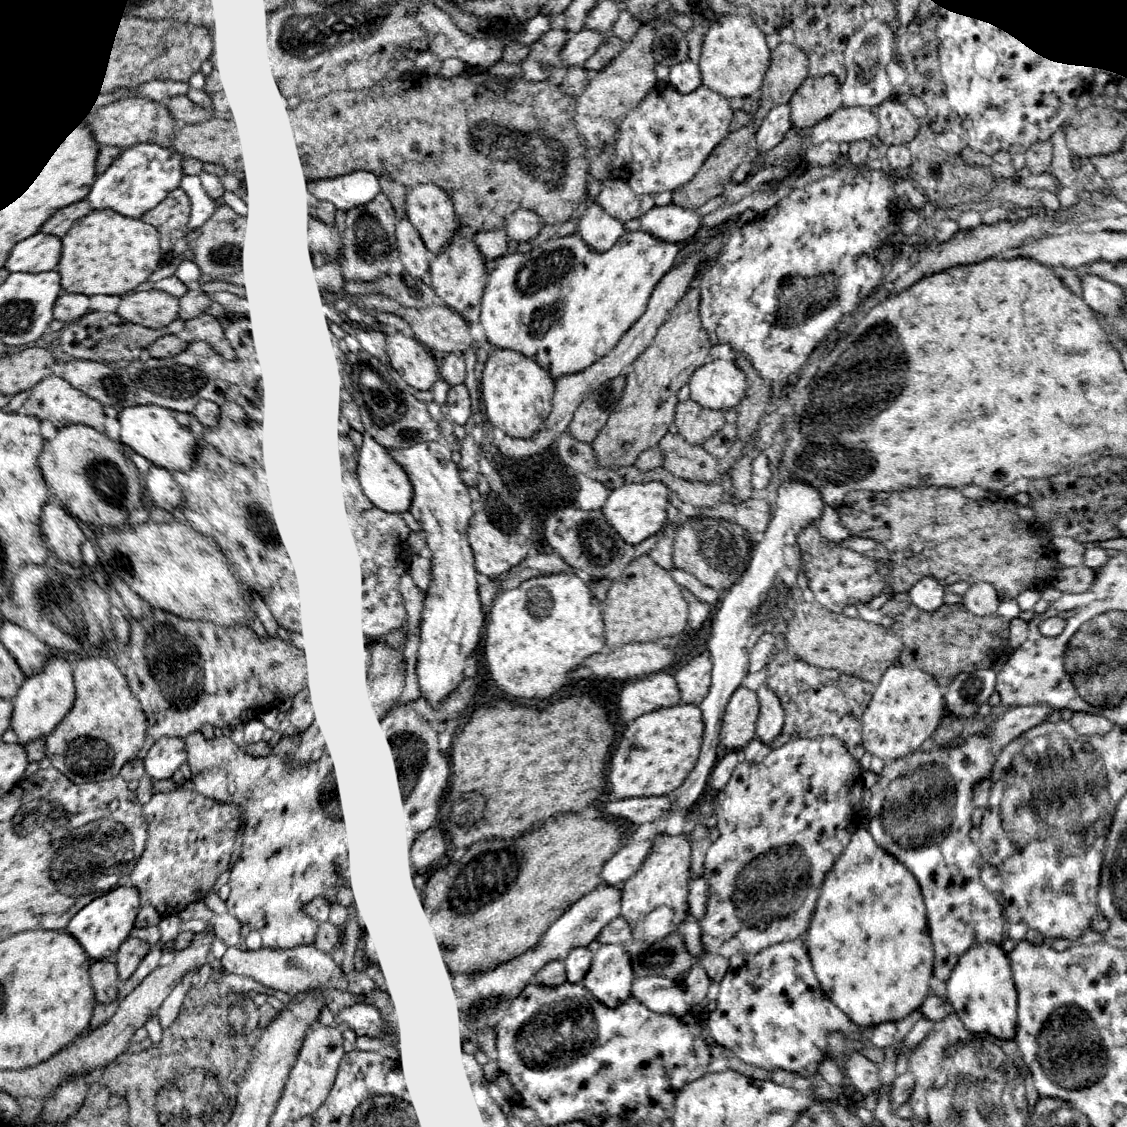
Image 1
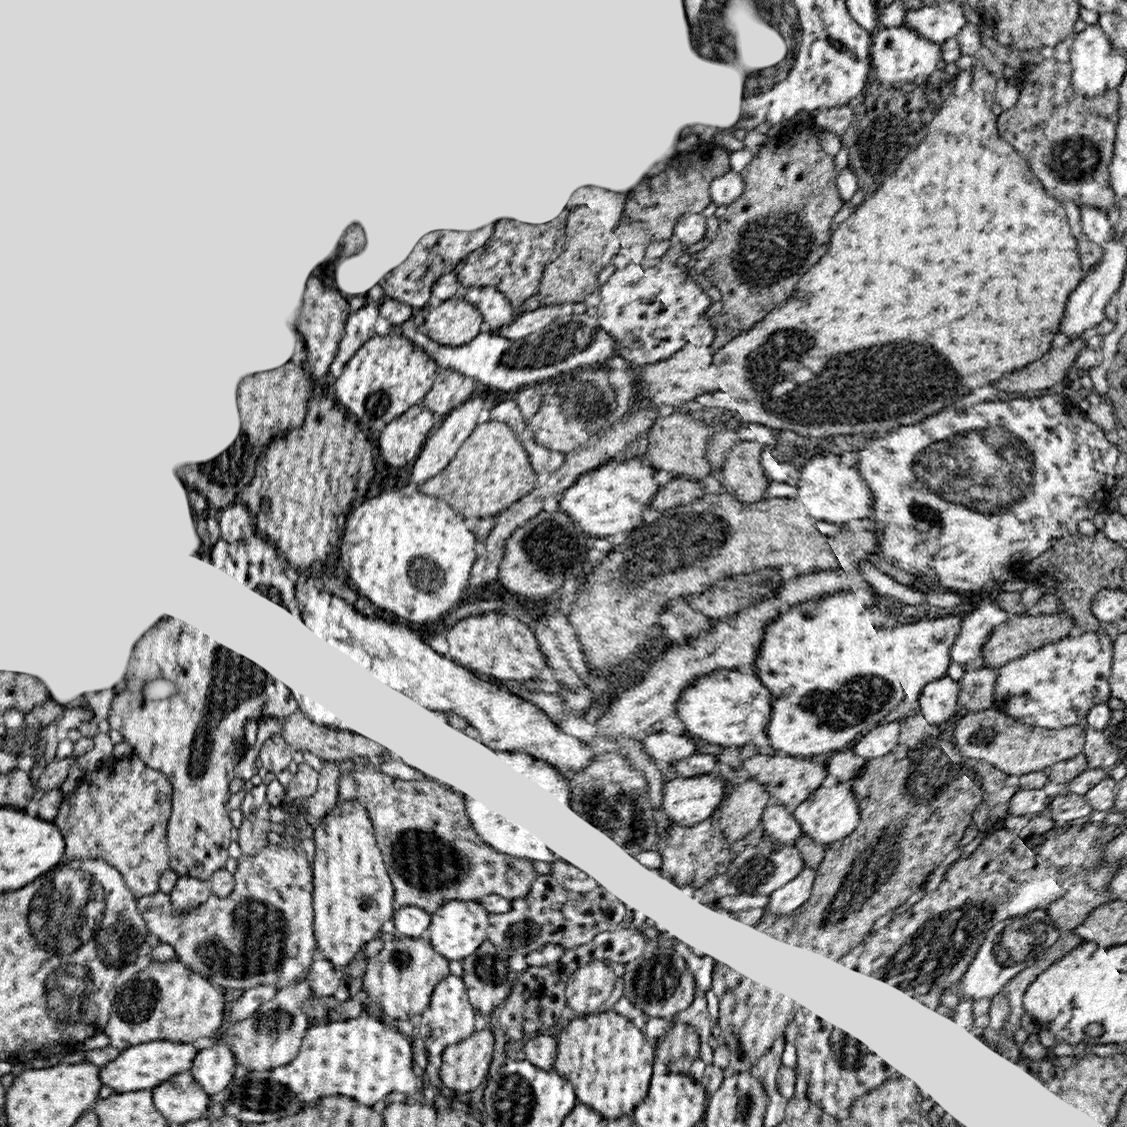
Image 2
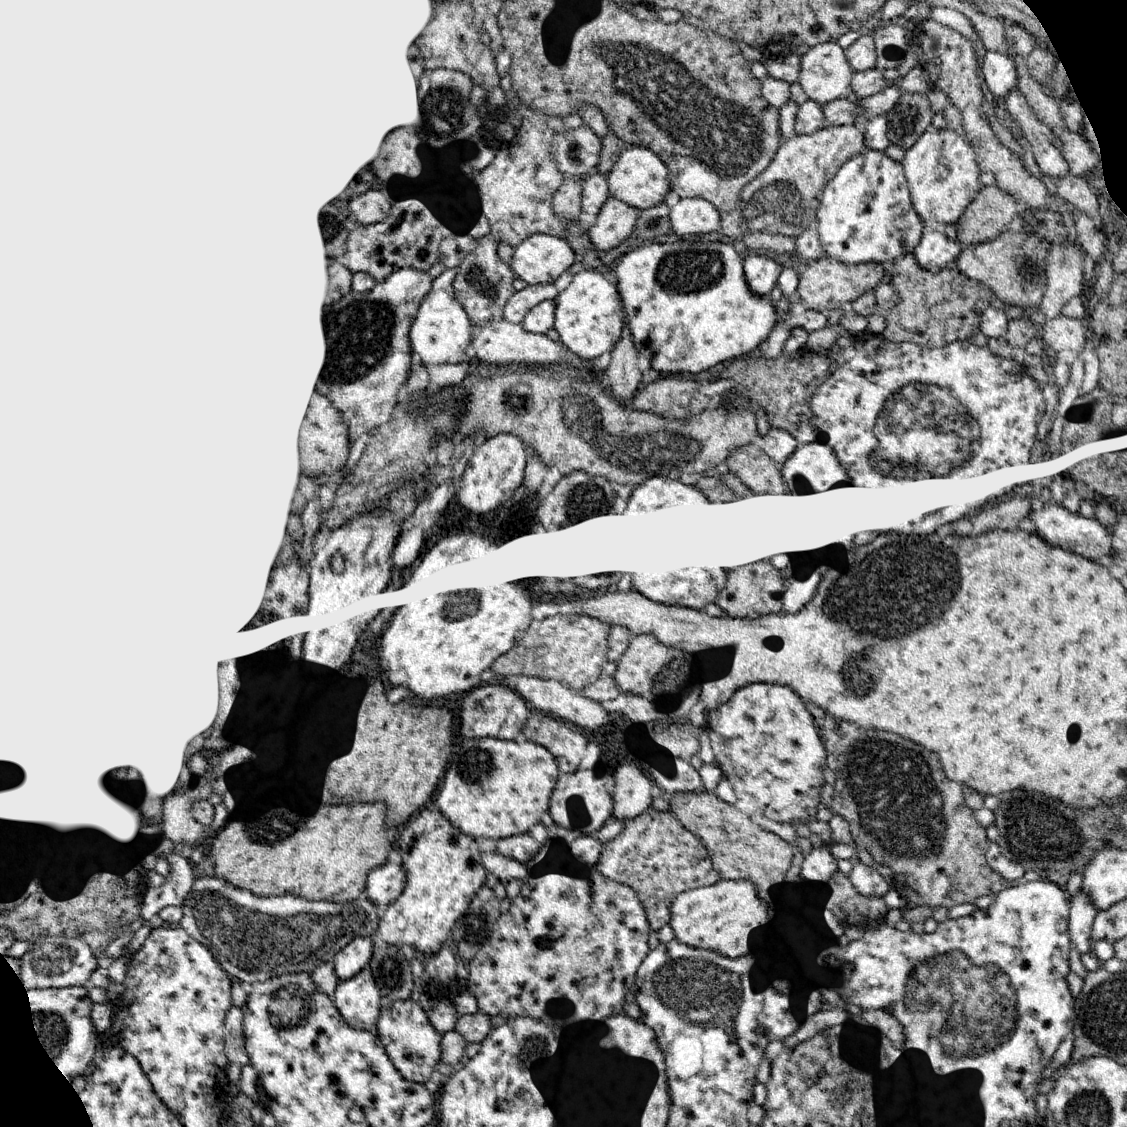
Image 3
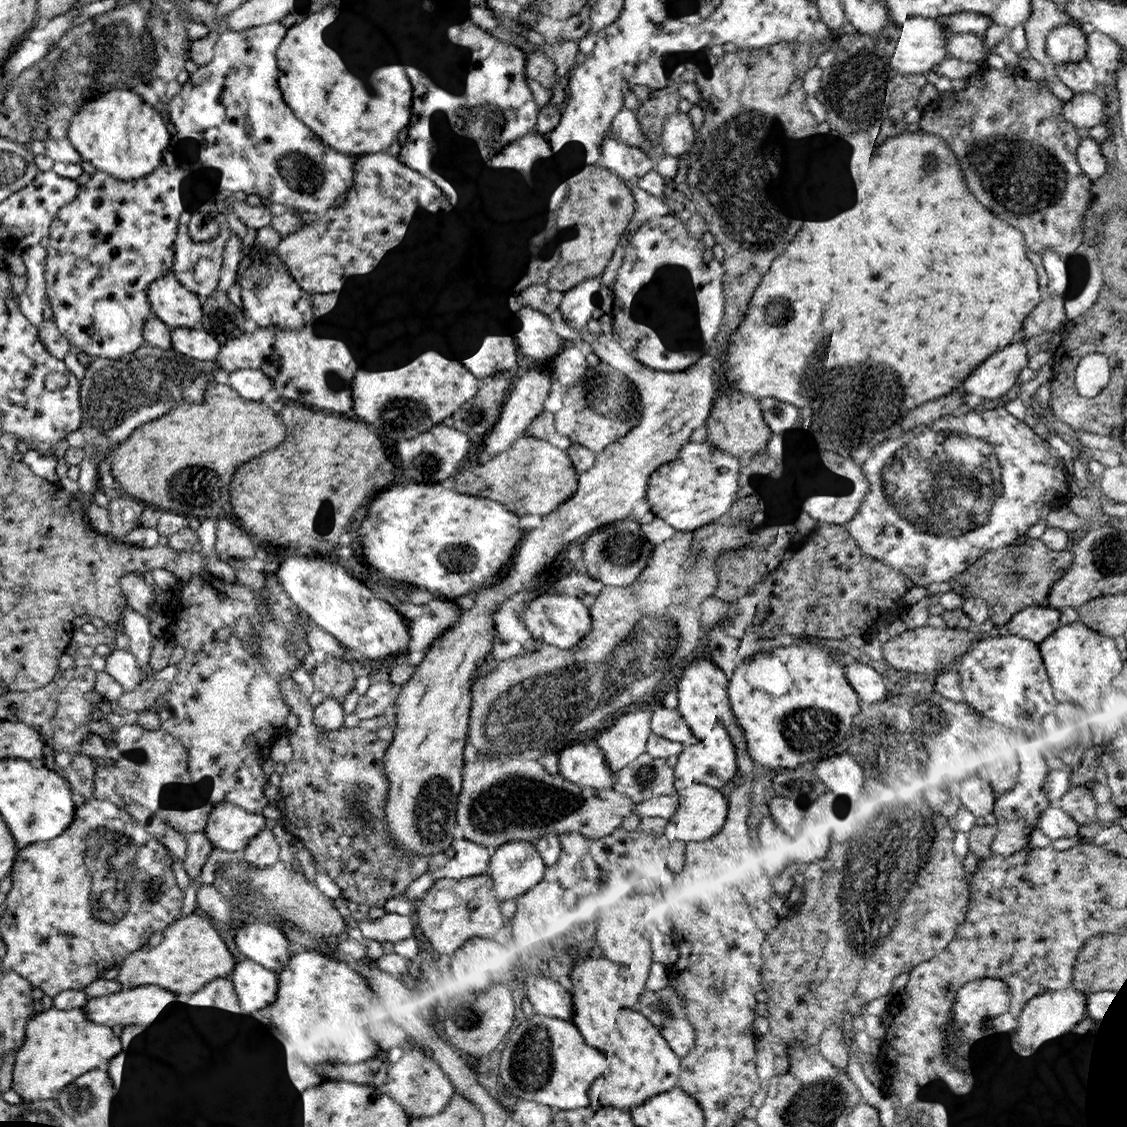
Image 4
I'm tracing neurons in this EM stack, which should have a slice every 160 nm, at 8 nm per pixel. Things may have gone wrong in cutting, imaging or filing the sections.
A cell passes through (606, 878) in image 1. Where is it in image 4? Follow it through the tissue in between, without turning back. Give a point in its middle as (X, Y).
(251, 385)

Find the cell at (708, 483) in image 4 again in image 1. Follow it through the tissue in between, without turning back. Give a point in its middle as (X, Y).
(634, 511)

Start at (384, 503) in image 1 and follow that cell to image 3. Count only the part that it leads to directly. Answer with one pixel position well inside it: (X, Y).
(438, 334)

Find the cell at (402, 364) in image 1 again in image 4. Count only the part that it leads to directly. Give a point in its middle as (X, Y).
(693, 813)

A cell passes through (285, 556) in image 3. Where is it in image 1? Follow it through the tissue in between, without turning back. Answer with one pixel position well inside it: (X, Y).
(303, 707)

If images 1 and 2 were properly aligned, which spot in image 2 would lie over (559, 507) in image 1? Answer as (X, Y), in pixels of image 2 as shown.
(576, 603)

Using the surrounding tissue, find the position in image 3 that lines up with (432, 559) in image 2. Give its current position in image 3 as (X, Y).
(487, 598)

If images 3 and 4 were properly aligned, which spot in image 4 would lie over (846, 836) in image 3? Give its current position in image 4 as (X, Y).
(684, 189)

